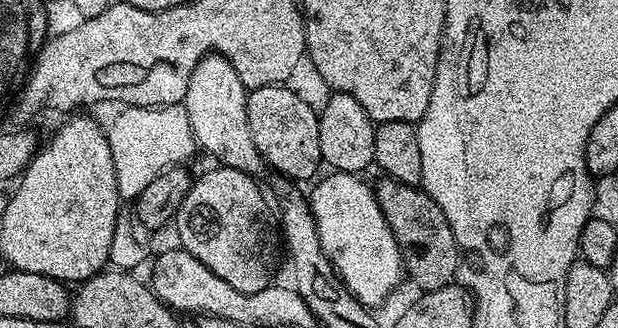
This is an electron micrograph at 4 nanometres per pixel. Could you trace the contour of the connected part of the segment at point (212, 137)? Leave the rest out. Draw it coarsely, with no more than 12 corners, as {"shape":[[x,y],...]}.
{"shape":[[223,56],[190,75],[184,108],[196,145],[257,176],[247,93]]}

